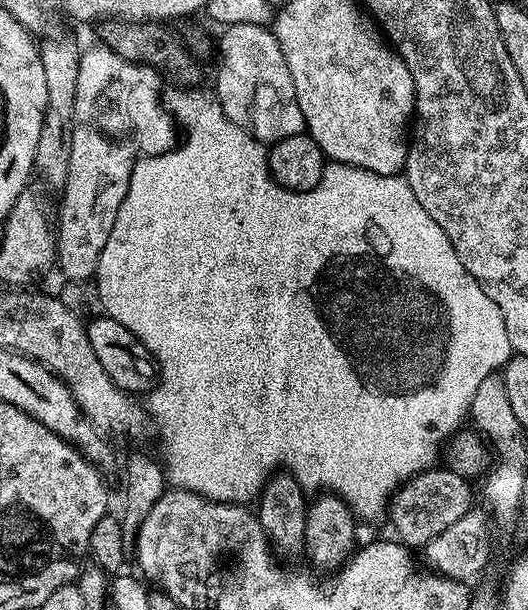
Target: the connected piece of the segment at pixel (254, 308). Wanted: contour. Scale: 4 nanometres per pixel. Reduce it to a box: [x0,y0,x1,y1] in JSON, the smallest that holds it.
[95,87,511,521]

